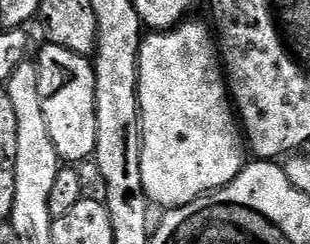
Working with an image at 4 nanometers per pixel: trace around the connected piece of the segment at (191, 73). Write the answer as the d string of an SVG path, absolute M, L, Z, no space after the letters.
M183 23L177 28L166 31L153 31L142 40L141 58L139 59L139 103L143 110L143 144L141 146L141 170L143 171L143 187L150 202L165 206L166 210L178 209L180 205L191 203L195 199L204 197L207 193L214 193L231 183L241 174L247 164L247 145L243 140L242 130L239 128L238 118L235 116L235 106L229 96L227 82L223 72L219 46L214 34L205 25L189 25Z

